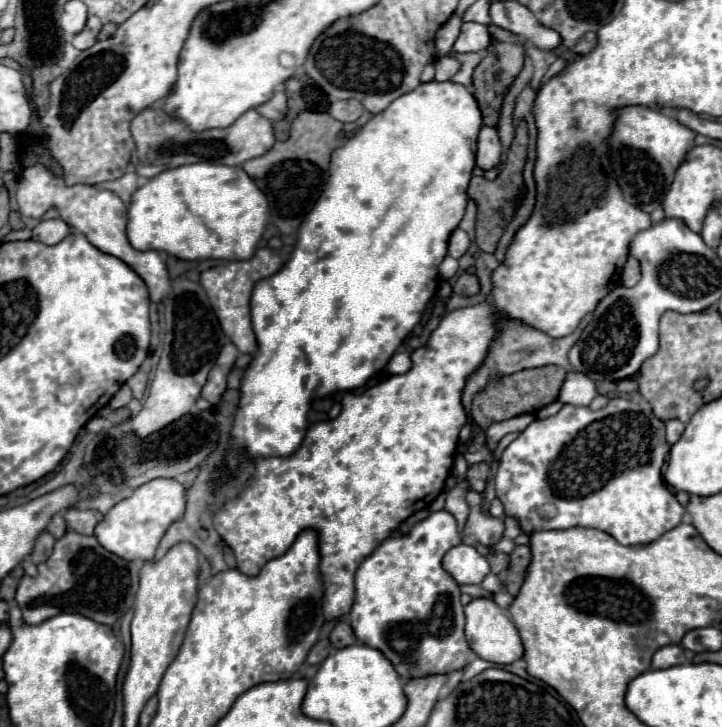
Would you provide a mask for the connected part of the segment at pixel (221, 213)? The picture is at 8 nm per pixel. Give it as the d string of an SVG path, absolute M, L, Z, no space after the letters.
M193 163L167 169L139 187L127 211L127 239L137 251L165 251L177 259L249 259L269 219L267 197L241 167Z

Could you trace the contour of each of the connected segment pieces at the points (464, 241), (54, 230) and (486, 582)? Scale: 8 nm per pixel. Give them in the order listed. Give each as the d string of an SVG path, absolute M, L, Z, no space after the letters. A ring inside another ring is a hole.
M455 229L453 235L451 235L451 239L449 239L449 255L455 257L455 259L459 259L467 249L469 249L469 237L467 237L467 233L463 229Z
M47 219L47 221L41 221L33 229L33 239L41 241L45 245L57 245L69 233L71 233L71 229L69 229L69 225L63 219Z
M491 571L491 573L483 579L481 587L483 587L485 591L489 591L489 593L499 593L499 591L503 589L503 579L501 579L501 575L497 575L497 573Z

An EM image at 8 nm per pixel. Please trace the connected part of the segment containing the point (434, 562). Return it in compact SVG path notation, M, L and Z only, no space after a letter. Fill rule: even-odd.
M437 511L417 523L409 535L383 541L357 569L357 595L349 613L353 633L361 643L379 649L405 681L467 667L471 649L463 635L461 591L441 567L443 555L459 543L462 538L453 515Z

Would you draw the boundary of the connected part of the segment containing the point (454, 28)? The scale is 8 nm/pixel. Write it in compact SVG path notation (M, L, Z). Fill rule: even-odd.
M453 13L451 19L445 25L441 25L441 29L437 31L437 49L439 49L439 55L449 55L451 53L451 47L453 47L455 39L459 37L461 25L463 25L463 19L457 13Z

